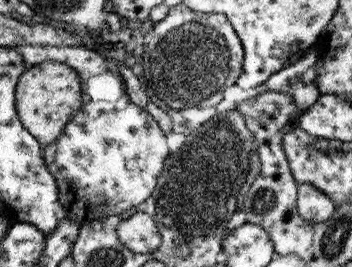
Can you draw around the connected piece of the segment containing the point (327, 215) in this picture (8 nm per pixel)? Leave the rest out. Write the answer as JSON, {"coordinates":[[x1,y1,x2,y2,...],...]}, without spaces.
{"coordinates":[[311,183,298,184,297,209,302,220,312,224,328,222,336,208,333,200]]}

